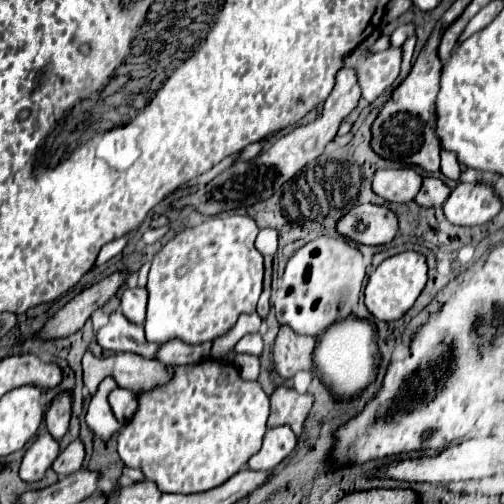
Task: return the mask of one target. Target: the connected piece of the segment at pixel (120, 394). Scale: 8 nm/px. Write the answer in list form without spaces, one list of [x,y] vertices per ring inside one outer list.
[[[115,388],[115,390],[111,390],[111,394],[109,394],[109,404],[111,404],[117,420],[119,420],[121,424],[125,424],[125,422],[133,416],[133,412],[135,412],[135,408],[137,408],[137,394],[133,394],[133,392],[129,392],[129,390]]]

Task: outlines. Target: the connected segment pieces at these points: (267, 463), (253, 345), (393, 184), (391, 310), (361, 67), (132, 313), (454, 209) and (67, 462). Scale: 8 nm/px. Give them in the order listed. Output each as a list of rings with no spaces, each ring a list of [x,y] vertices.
[[[285,426],[269,428],[265,432],[265,440],[263,440],[261,450],[249,458],[247,466],[251,470],[271,470],[285,456],[291,454],[291,450],[295,448],[295,442],[297,442],[297,436],[293,436],[291,428],[285,428]]]
[[[255,332],[255,334],[247,334],[247,336],[243,336],[243,338],[237,342],[235,350],[233,350],[227,358],[221,358],[221,360],[231,362],[233,356],[235,356],[237,352],[251,352],[251,354],[257,354],[257,356],[259,356],[261,350],[263,350],[263,338],[261,338],[259,332]]]
[[[413,168],[377,170],[373,176],[373,192],[387,202],[411,202],[421,188],[421,180]]]
[[[405,250],[401,254],[395,254],[391,258],[383,260],[371,272],[371,276],[367,280],[367,288],[365,288],[365,306],[379,320],[385,320],[385,322],[397,320],[401,314],[405,314],[413,306],[413,302],[417,300],[417,296],[421,294],[425,284],[427,284],[425,256],[415,250]]]
[[[369,36],[359,44],[359,48],[345,56],[345,66],[357,72],[359,86],[367,102],[373,102],[383,90],[387,90],[401,72],[401,48],[371,52],[373,42],[375,36]]]
[[[131,286],[121,296],[121,312],[137,324],[145,322],[145,306],[147,306],[147,292],[145,288]]]
[[[459,182],[451,190],[443,208],[451,224],[477,226],[491,220],[501,210],[501,206],[501,200],[495,196],[489,184]]]
[[[75,440],[57,456],[57,460],[53,462],[51,468],[55,470],[57,476],[67,476],[67,474],[73,474],[81,468],[83,458],[85,458],[83,444],[81,444],[81,440]]]

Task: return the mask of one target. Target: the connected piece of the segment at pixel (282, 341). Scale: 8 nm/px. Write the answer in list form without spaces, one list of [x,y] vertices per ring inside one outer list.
[[[279,328],[273,344],[273,362],[279,376],[293,378],[299,370],[313,370],[313,348],[311,336],[297,336],[291,328]]]

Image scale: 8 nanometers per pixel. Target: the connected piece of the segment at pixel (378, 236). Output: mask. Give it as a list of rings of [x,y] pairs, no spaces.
[[[361,204],[337,222],[337,232],[357,244],[387,244],[397,234],[397,218],[385,206]]]

